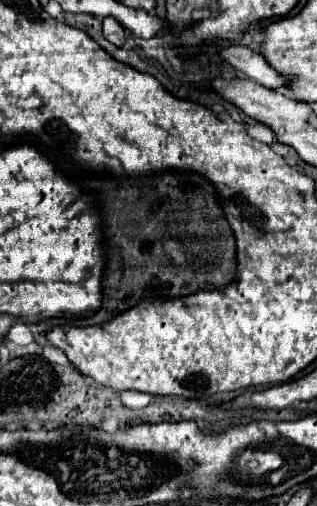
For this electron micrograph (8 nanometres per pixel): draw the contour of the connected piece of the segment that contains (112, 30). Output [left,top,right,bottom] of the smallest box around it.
[103,17,125,47]

